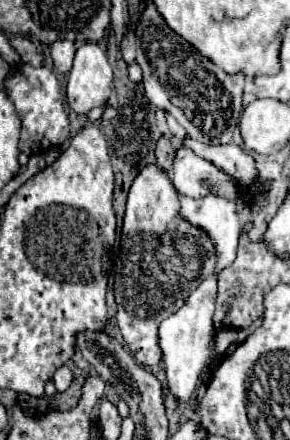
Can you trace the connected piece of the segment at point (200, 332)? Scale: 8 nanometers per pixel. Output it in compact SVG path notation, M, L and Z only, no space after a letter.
M206 278L184 302L184 306L168 316L158 328L158 344L162 350L162 360L166 364L168 390L178 402L188 402L196 390L202 368L210 360L212 342L212 314L216 302L216 278Z

